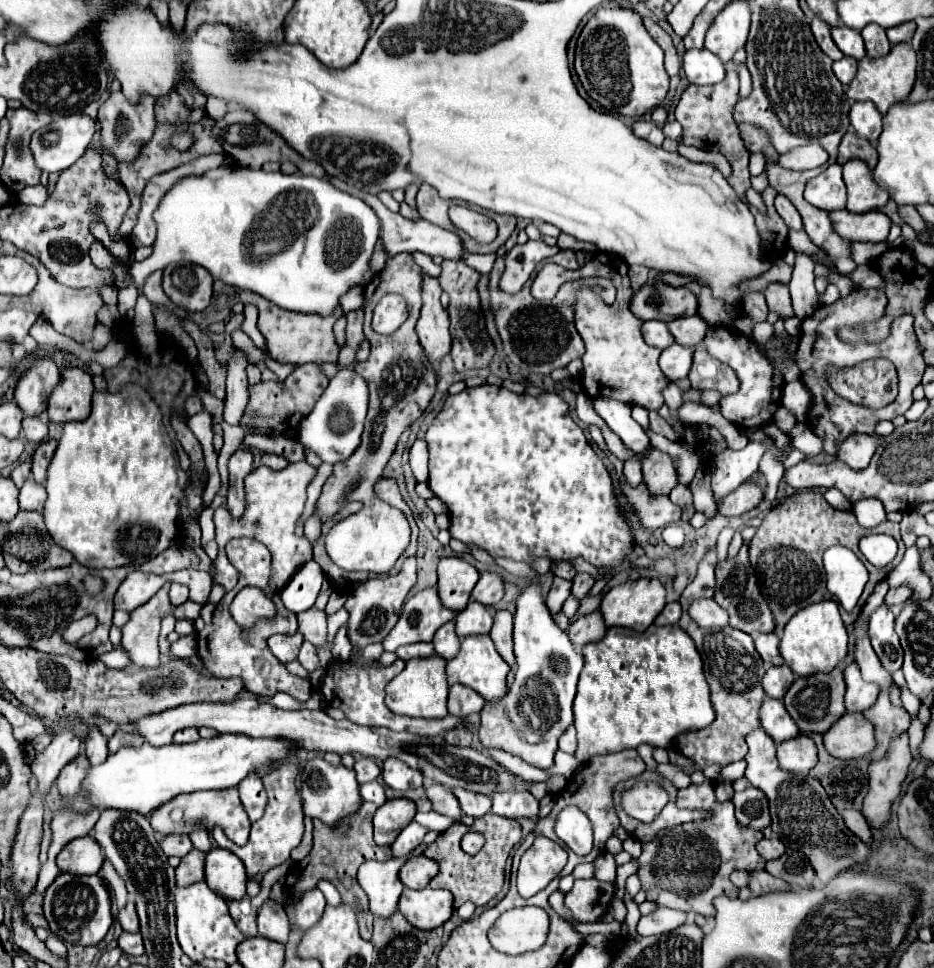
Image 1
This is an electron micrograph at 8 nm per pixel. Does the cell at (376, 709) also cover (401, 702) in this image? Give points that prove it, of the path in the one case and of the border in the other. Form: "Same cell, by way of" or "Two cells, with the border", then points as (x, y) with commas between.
Two cells, with the border (405, 663), (404, 670), (386, 684), (386, 706), (394, 714), (416, 718), (440, 719), (449, 715)

